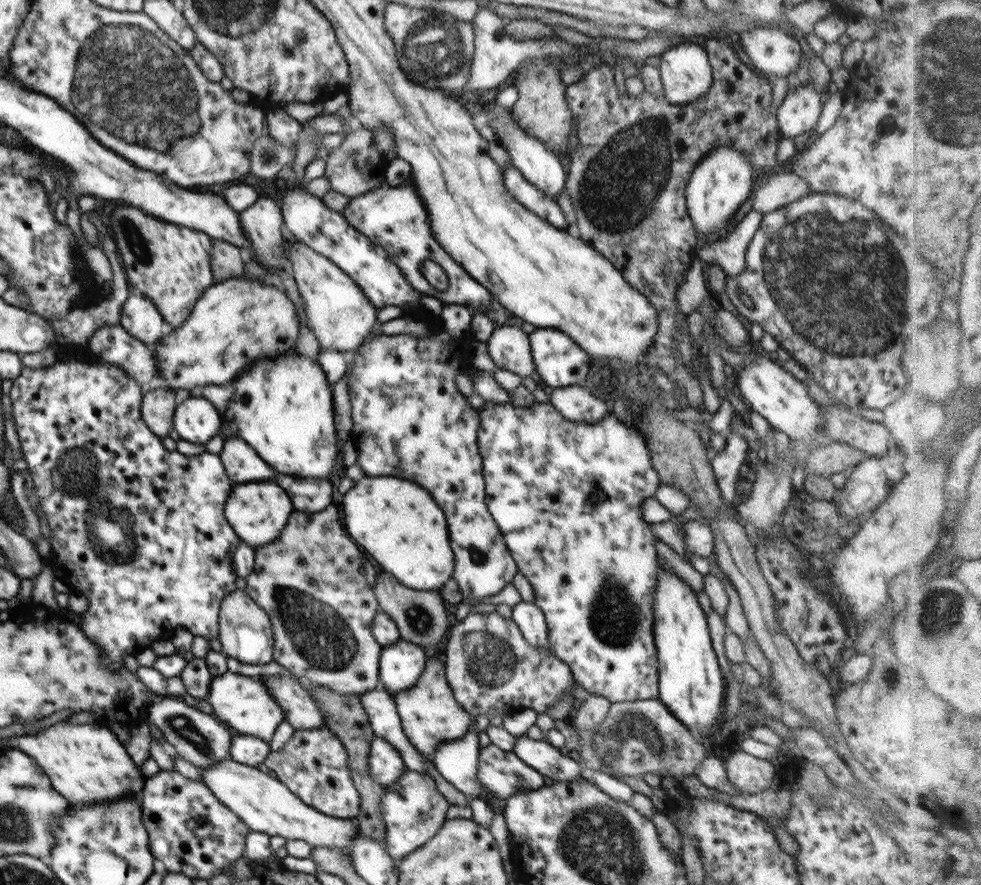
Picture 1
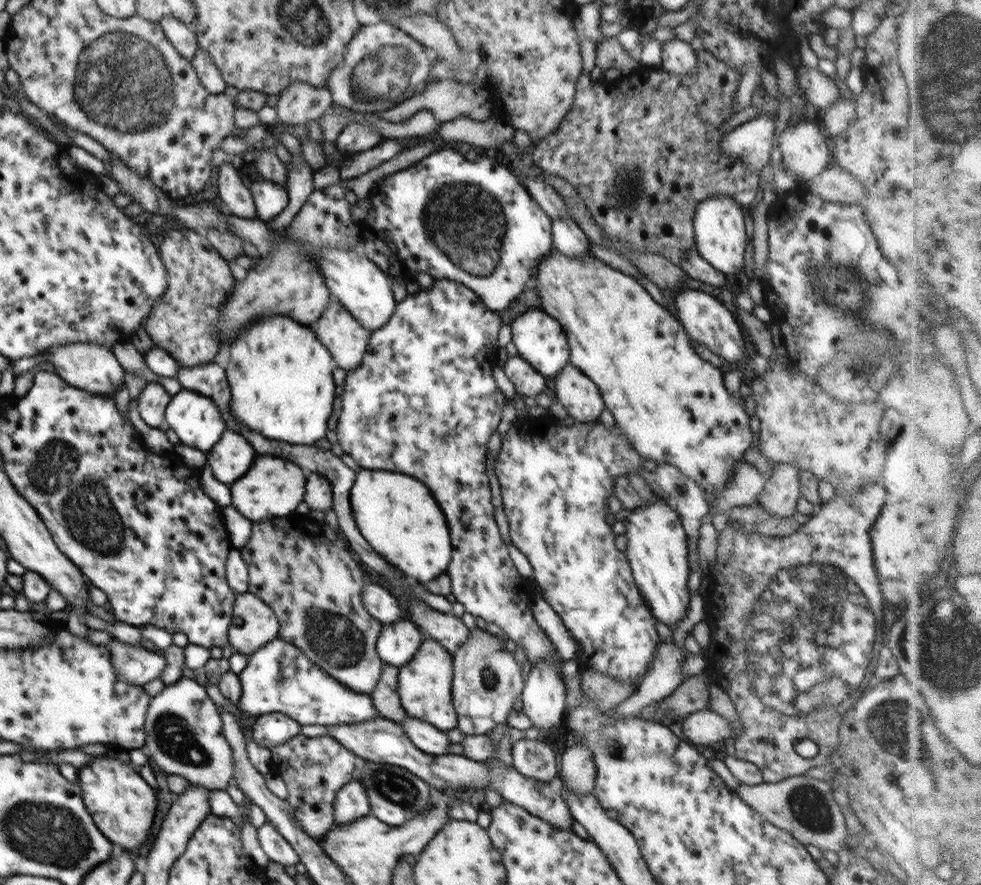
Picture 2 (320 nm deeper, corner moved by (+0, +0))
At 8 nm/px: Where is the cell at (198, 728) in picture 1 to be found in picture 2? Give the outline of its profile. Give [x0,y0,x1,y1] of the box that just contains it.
[142,678,234,790]

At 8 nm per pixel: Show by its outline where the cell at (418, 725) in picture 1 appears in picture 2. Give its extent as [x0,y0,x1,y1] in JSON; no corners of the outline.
[397,640,458,732]

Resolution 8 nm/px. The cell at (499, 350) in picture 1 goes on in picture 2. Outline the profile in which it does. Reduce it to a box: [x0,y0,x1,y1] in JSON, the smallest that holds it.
[503,355,546,397]

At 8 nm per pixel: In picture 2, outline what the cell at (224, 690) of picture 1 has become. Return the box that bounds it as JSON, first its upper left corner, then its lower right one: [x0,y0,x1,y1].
[236,638,380,727]

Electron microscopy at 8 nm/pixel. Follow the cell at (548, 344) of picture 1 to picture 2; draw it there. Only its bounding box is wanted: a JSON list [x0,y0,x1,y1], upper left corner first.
[510,308,570,379]

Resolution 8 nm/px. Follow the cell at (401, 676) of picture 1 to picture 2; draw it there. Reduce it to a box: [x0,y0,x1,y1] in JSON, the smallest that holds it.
[376,618,424,668]

